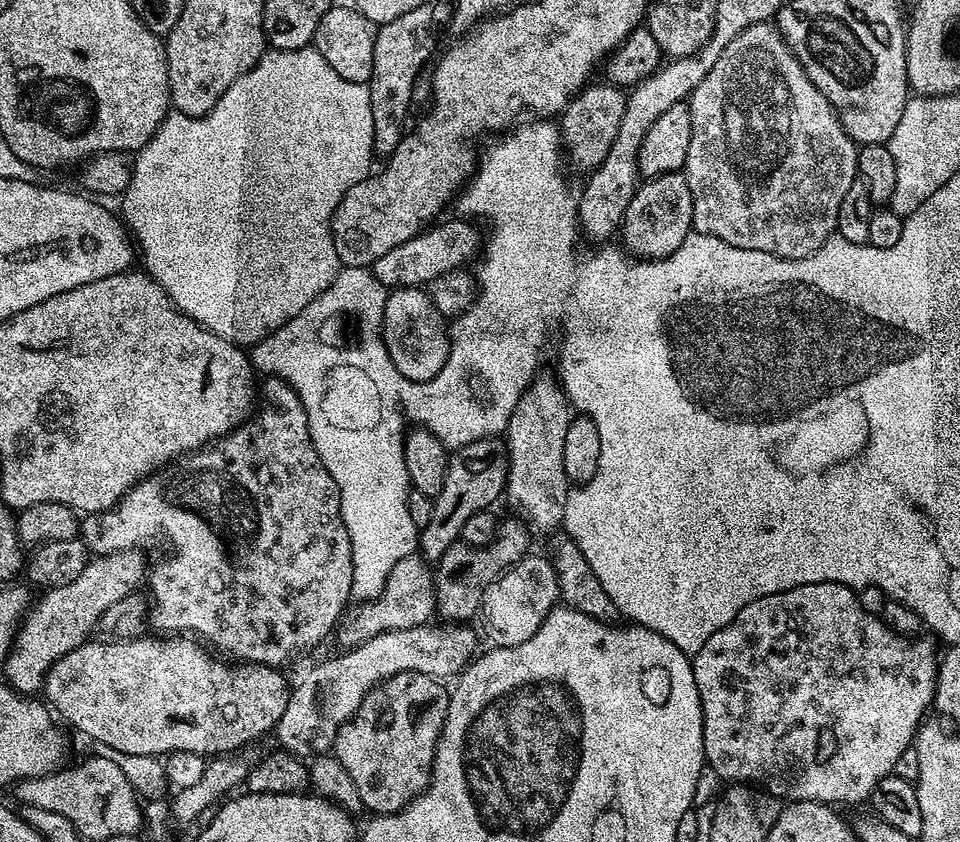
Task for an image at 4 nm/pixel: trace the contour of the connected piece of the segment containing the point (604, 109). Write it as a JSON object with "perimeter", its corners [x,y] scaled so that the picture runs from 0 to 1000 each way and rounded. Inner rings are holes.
{"perimeter":[[[632,97],[614,99],[605,105],[604,110],[582,134],[581,151],[586,179],[591,189],[600,200],[616,202],[622,200],[635,183],[635,173],[640,173],[640,164],[644,160],[644,150],[648,150],[648,135],[652,135],[654,109],[649,103]]]}

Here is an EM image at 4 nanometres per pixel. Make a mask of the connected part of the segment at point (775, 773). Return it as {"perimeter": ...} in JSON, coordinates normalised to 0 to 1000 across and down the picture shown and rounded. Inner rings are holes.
{"perimeter":[[[848,691],[827,696],[818,703],[802,705],[781,715],[752,748],[735,758],[735,767],[720,780],[723,810],[727,810],[727,829],[731,834],[733,854],[733,900],[739,913],[743,912],[754,929],[791,933],[814,952],[827,950],[851,950],[853,955],[896,955],[907,947],[919,929],[929,920],[931,905],[935,905],[940,891],[951,887],[954,867],[964,854],[966,841],[972,840],[975,830],[975,795],[977,773],[967,760],[954,760],[953,754],[939,753],[924,746],[916,730],[903,728],[898,722],[893,704],[880,694]]]}

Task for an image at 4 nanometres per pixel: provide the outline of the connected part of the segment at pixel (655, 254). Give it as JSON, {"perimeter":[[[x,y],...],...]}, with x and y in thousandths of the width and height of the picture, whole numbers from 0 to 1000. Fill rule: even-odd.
{"perimeter":[[[711,203],[699,204],[672,213],[656,235],[648,267],[649,293],[657,303],[672,309],[689,309],[706,297],[710,287],[723,274],[721,255],[723,240],[719,230],[719,216]]]}

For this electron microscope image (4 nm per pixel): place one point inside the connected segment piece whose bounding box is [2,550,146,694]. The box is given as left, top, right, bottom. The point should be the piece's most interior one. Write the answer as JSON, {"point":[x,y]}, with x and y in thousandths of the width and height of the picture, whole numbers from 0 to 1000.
{"point":[66,735]}

